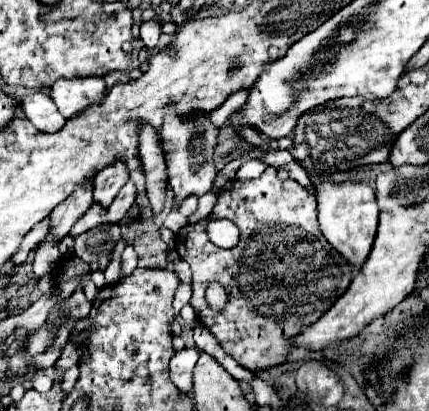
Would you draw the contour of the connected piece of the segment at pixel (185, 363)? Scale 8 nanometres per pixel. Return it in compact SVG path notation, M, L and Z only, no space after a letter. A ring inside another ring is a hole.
M184 348L170 360L170 380L182 394L192 392L192 372L196 364L196 348Z

